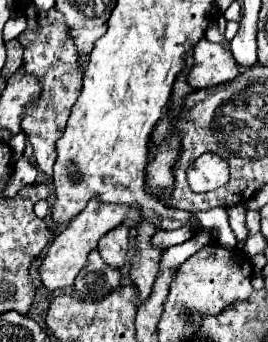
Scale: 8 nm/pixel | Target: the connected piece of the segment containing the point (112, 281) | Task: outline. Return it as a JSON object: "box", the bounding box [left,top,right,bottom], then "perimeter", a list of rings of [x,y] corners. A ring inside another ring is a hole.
{"box":[74,250,120,300],"perimeter":[[[92,250],[84,268],[80,270],[80,276],[74,282],[74,290],[82,300],[100,300],[120,286],[120,278],[120,272],[102,262],[98,250]]]}

